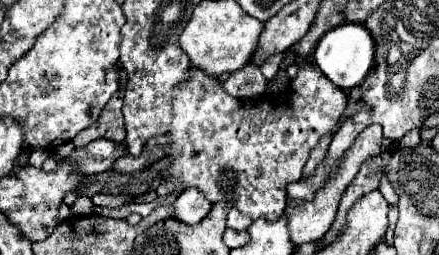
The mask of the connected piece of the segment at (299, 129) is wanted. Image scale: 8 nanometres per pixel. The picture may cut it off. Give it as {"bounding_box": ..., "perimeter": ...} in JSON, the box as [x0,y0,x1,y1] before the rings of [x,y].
{"bounding_box":[113,62,347,222],"perimeter":[[[307,62],[299,66],[297,76],[289,84],[289,92],[279,94],[263,94],[253,100],[239,100],[231,94],[225,92],[221,78],[209,76],[207,72],[201,72],[201,68],[189,68],[185,72],[185,80],[179,80],[173,86],[171,92],[171,104],[173,104],[173,122],[169,126],[169,146],[163,148],[163,156],[157,158],[149,148],[143,148],[141,156],[125,154],[117,164],[113,164],[113,172],[119,174],[133,174],[133,172],[143,172],[149,166],[169,160],[163,168],[163,180],[157,188],[159,196],[177,196],[185,188],[197,188],[205,198],[215,204],[215,202],[225,202],[225,200],[235,200],[233,208],[239,210],[241,214],[249,216],[251,220],[259,220],[261,216],[267,222],[277,220],[283,214],[283,208],[287,206],[287,184],[297,182],[301,178],[301,170],[311,154],[311,150],[317,146],[317,142],[327,134],[333,132],[337,126],[345,106],[347,106],[347,94],[329,82],[323,72]]]}

